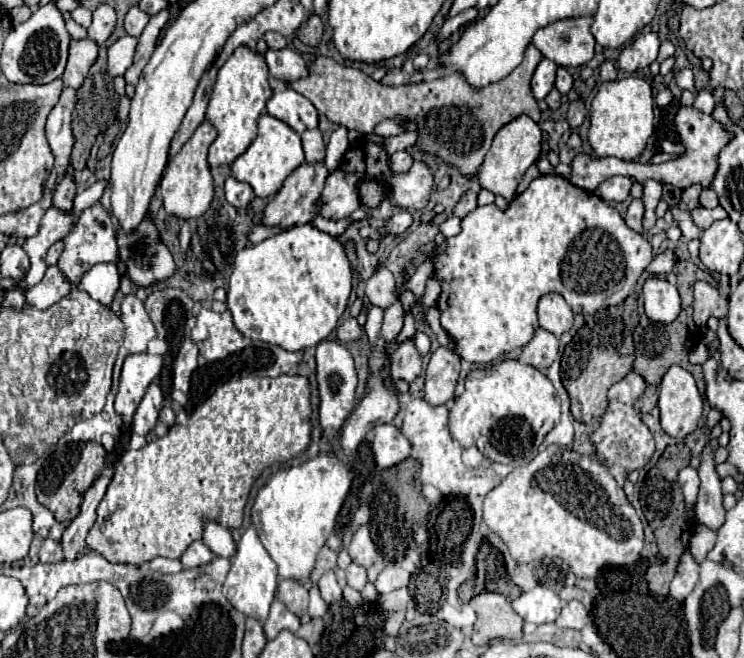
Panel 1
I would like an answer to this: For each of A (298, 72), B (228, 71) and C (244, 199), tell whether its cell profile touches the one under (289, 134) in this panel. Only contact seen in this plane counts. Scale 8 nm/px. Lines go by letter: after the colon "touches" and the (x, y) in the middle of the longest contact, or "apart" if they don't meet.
A: apart
B: touches (253, 139)
C: touches (247, 184)

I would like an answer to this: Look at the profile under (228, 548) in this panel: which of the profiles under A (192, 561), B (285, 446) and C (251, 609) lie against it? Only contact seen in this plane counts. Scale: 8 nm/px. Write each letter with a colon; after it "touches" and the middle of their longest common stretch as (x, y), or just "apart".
A: touches (208, 548)
B: touches (215, 520)
C: touches (236, 546)

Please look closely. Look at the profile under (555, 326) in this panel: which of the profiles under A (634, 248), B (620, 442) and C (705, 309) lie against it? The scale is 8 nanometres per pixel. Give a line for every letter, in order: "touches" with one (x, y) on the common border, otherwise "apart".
A: touches (561, 296)
B: apart
C: apart

